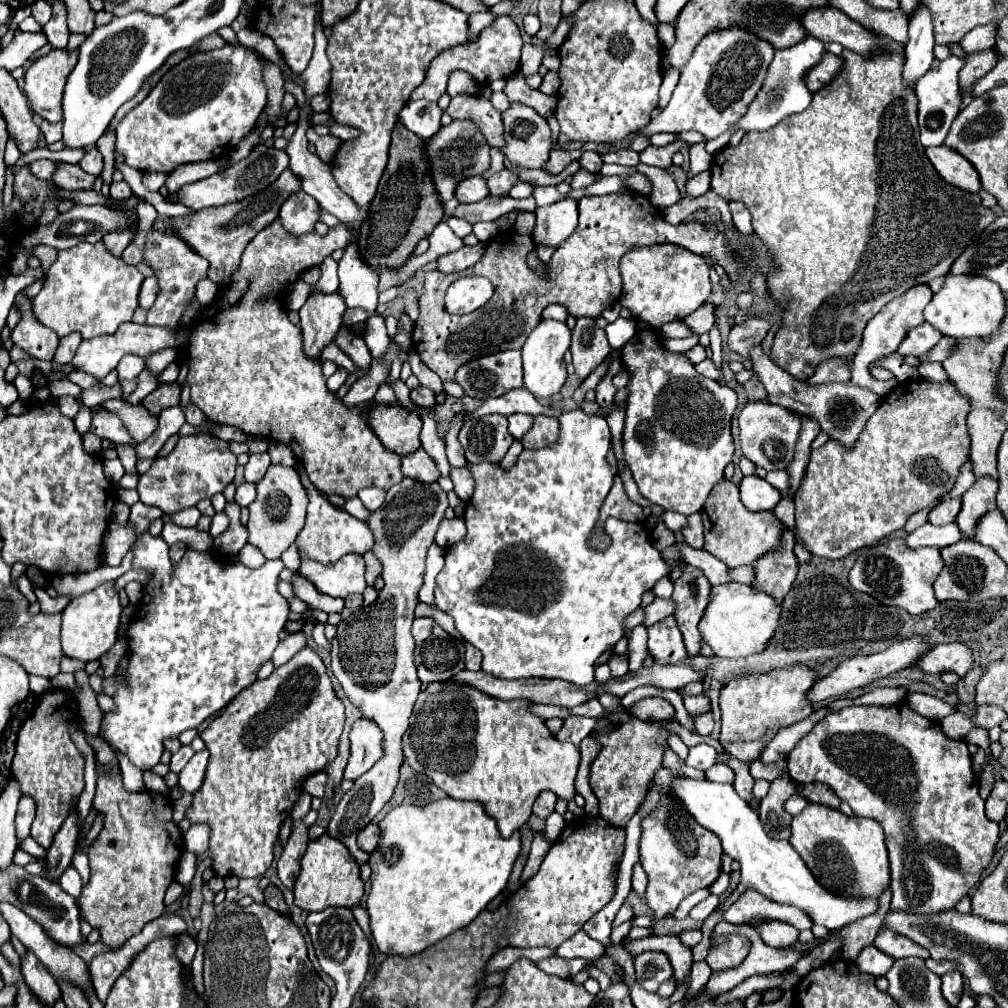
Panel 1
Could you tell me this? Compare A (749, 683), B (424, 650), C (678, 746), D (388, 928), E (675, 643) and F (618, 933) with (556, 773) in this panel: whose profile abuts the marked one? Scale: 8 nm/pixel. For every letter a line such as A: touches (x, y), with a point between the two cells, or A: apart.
A: apart
B: touches (436, 681)
C: apart
D: touches (485, 813)
E: apart
F: apart

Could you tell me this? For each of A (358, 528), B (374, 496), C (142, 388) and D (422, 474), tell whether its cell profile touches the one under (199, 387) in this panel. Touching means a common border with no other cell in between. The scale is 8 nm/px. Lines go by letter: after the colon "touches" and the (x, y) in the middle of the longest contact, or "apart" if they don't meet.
A: touches (308, 476)
B: touches (371, 486)
C: apart
D: touches (400, 467)

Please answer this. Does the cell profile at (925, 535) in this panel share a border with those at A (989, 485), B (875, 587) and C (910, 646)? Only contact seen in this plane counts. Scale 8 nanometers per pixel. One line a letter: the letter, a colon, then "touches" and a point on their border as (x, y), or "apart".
A: touches (958, 529)
B: touches (919, 547)
C: apart

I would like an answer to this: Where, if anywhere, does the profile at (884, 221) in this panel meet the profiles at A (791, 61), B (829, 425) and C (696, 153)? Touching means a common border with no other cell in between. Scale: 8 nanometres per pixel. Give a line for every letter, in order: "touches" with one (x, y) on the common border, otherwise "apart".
A: touches (783, 118)
B: touches (786, 371)
C: touches (712, 163)

